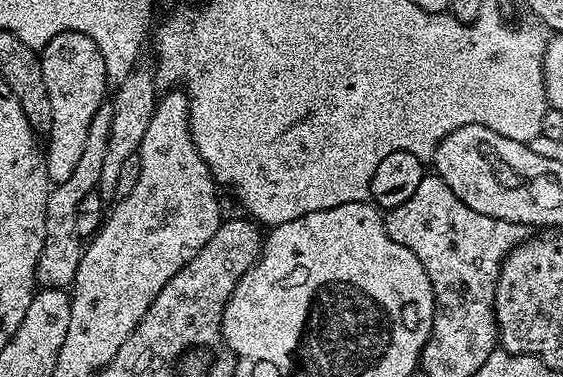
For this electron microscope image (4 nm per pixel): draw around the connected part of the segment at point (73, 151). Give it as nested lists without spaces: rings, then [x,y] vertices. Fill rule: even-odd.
[[[65,32],[52,37],[39,52],[43,84],[51,105],[51,128],[45,136],[45,167],[52,185],[63,183],[75,172],[86,146],[87,132],[98,108],[104,105],[109,87],[106,61],[89,36]]]

